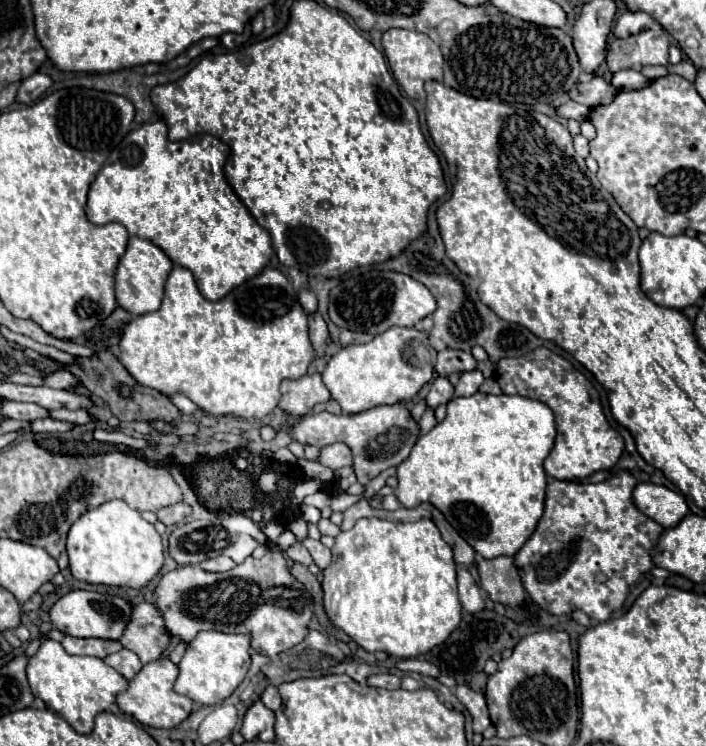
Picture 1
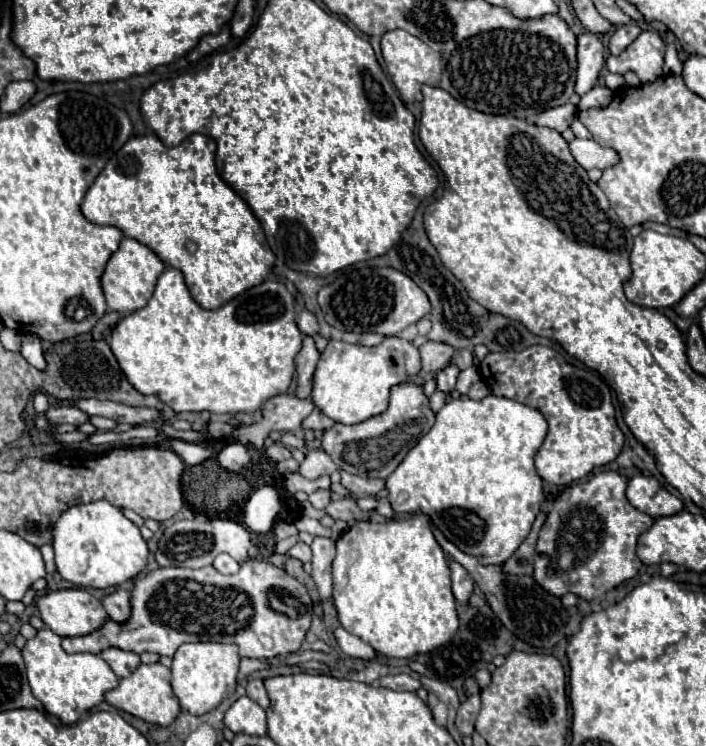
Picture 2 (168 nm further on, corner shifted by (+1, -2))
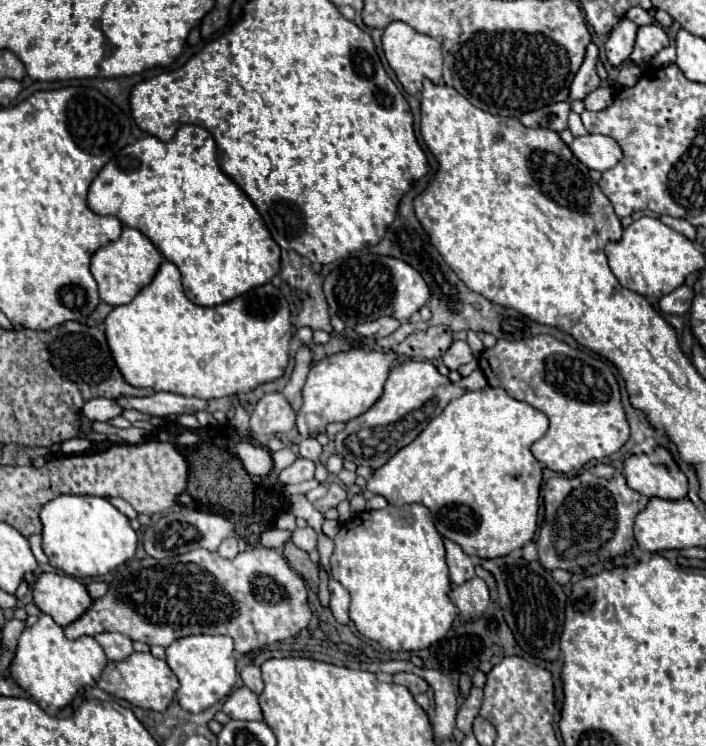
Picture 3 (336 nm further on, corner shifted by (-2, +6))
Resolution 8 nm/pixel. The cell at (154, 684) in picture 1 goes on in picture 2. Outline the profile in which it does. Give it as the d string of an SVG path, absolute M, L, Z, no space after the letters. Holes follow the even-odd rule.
M140 664L128 678L122 678L118 688L104 694L106 702L118 710L124 710L136 718L142 718L144 722L156 724L156 726L170 726L176 716L180 714L180 702L174 696L170 688L170 668L164 664Z

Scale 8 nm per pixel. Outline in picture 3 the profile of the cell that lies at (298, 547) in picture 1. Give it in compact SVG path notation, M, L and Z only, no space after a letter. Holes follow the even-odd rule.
M305 526L305 528L297 528L291 536L293 544L299 546L301 550L305 552L311 552L317 548L317 532L311 528L311 526Z

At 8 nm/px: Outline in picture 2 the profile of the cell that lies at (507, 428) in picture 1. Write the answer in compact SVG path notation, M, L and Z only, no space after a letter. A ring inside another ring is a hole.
M462 396L458 400L452 400L446 406L442 406L442 410L436 414L436 422L430 428L430 432L420 438L420 442L406 454L402 464L386 478L386 488L390 492L388 500L390 500L392 508L394 508L394 512L424 512L424 514L428 514L432 518L432 522L444 532L444 536L452 544L456 544L462 552L476 556L480 564L504 564L518 550L522 540L530 534L532 522L534 522L534 518L540 512L540 506L544 502L542 478L538 476L538 472L534 468L534 456L540 450L546 434L548 434L548 422L542 416L542 412L538 412L536 408L530 408L526 404L520 404L516 400L498 398L498 396L486 396L482 400L472 400L472 398L464 398Z

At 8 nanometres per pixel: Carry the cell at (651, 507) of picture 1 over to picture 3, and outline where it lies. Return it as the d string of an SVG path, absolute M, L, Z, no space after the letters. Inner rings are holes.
M655 446L649 454L629 456L623 464L623 474L629 488L647 498L657 496L665 500L681 500L687 496L687 476L665 446Z

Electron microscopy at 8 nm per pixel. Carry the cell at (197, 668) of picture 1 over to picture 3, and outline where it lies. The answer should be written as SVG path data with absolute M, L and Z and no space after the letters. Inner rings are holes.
M185 636L181 640L175 640L171 646L165 648L165 662L173 670L173 674L179 680L179 688L175 692L177 704L187 712L203 712L221 698L225 698L235 680L235 656L233 656L233 640L229 636Z

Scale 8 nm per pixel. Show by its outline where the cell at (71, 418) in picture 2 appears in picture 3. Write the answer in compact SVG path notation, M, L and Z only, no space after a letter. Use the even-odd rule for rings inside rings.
M93 398L83 406L83 416L97 422L109 422L115 416L121 416L123 408L109 398Z

